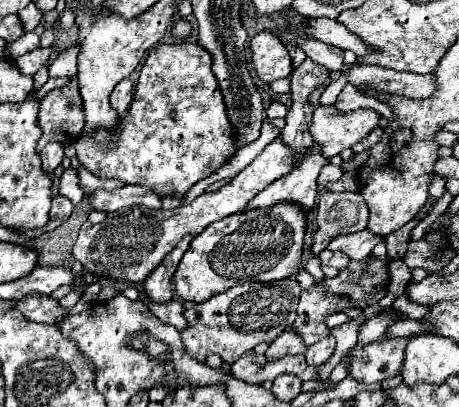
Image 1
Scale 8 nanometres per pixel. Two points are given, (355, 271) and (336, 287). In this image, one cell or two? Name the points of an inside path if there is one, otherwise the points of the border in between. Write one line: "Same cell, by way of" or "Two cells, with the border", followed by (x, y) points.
Same cell, by way of (348, 283)

